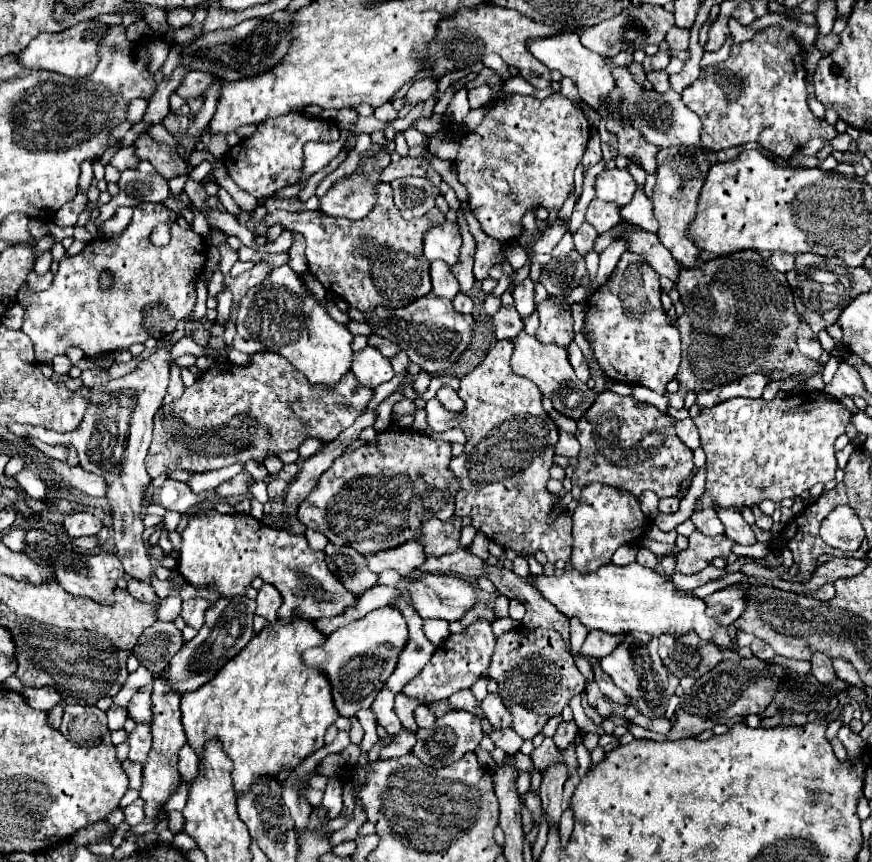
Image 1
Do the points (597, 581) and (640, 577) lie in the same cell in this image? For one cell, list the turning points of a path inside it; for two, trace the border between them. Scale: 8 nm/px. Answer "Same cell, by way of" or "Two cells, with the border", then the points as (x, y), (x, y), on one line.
Same cell, by way of (618, 585)

